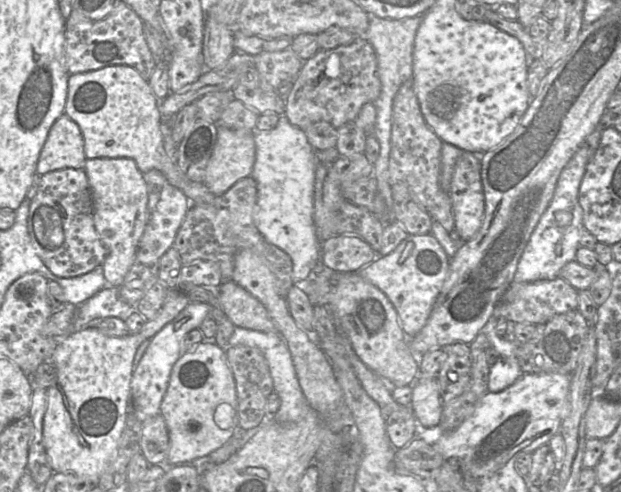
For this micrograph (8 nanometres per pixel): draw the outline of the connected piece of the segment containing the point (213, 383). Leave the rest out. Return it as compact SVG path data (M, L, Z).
M202 342L194 350L185 352L175 363L166 394L160 405L169 434L169 451L166 463L171 466L190 464L208 456L226 444L238 427L238 399L233 372L226 350L216 343Z

